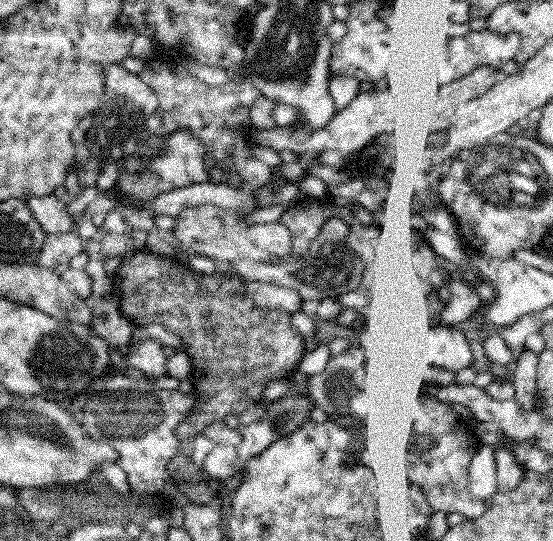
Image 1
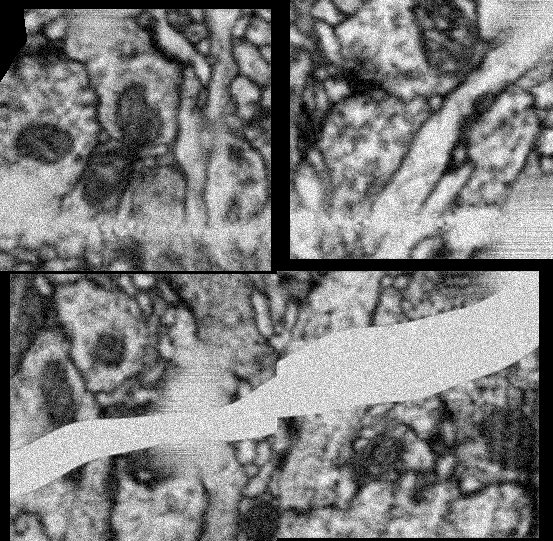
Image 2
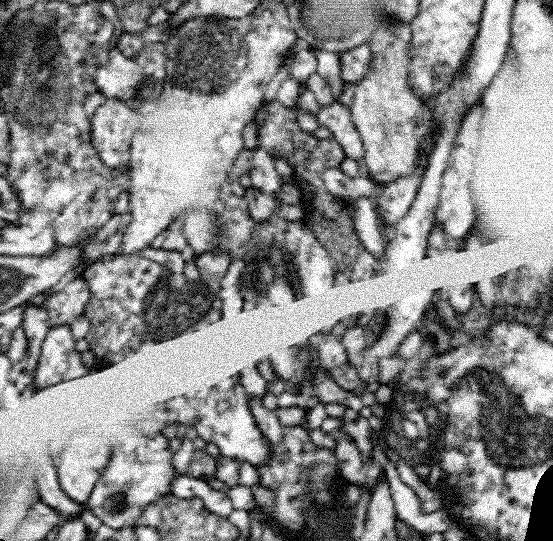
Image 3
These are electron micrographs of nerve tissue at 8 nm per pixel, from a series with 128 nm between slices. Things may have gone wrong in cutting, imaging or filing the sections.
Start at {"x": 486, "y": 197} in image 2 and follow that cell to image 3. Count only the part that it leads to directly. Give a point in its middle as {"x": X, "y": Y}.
{"x": 65, "y": 307}

